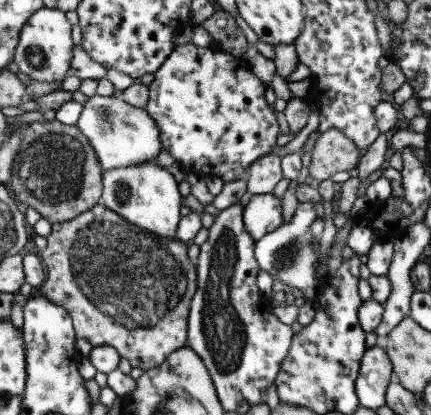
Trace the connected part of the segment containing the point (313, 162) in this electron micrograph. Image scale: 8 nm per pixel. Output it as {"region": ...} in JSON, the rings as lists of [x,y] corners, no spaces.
{"region":[[[326,129],[320,132],[310,149],[310,164],[308,177],[316,183],[329,180],[331,175],[356,167],[358,162],[358,147],[338,129]]]}

